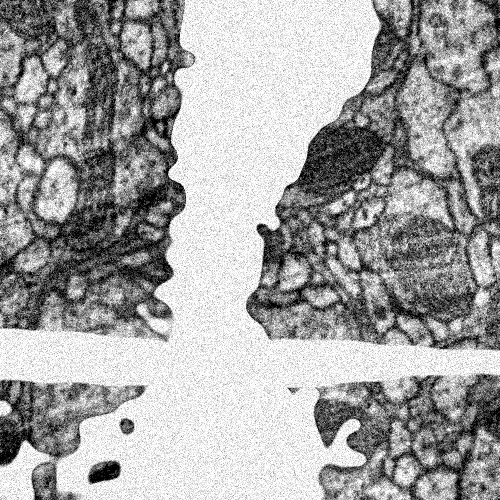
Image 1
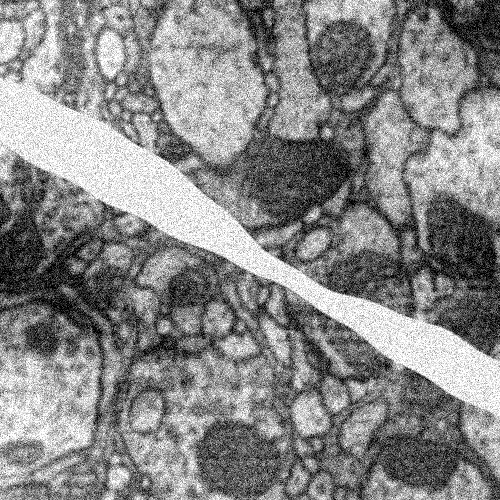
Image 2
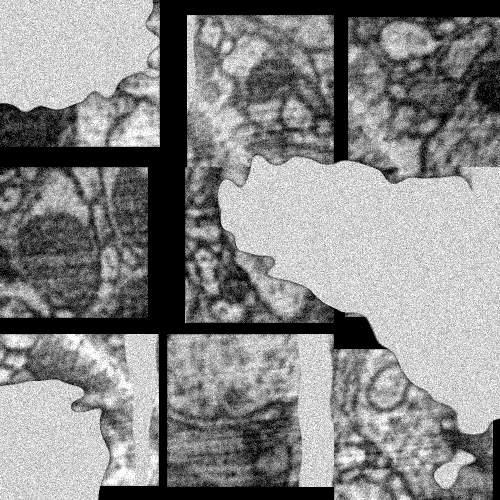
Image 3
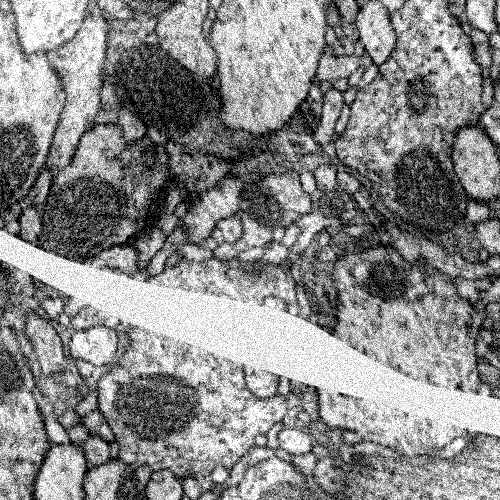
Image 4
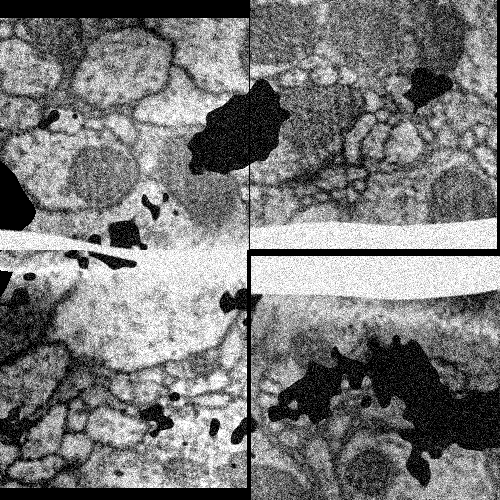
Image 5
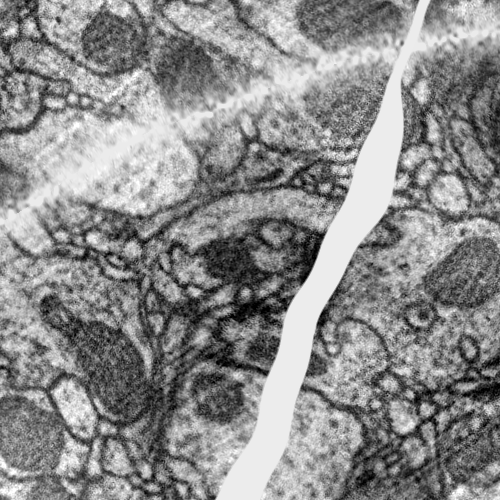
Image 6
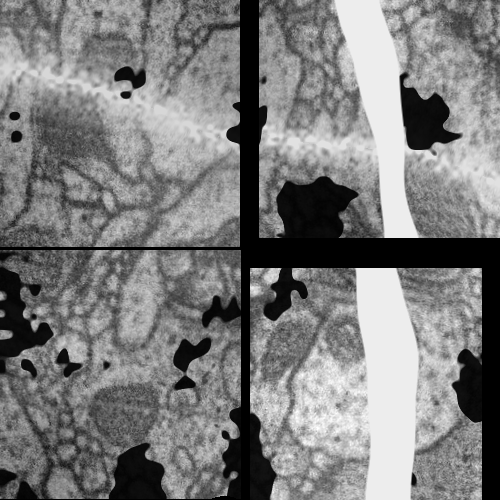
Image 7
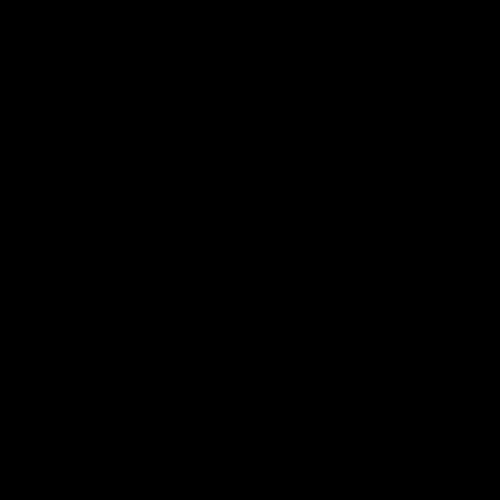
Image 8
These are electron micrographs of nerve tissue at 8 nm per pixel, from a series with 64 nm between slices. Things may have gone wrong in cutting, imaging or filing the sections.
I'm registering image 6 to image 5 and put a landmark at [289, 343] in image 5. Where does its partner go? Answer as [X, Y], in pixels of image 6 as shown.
[211, 234]

